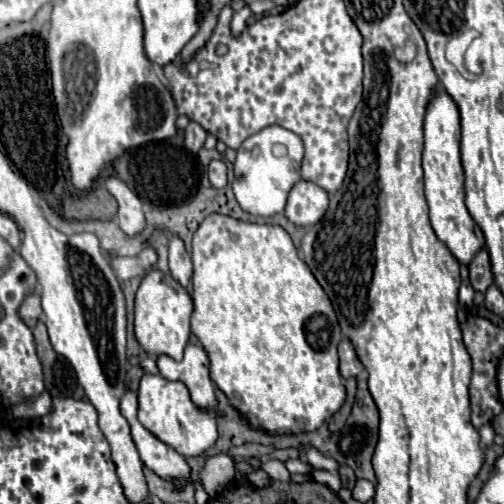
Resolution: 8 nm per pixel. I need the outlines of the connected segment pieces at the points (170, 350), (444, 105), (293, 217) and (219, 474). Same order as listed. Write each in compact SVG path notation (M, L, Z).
M152 269L144 275L138 291L136 291L136 307L134 307L134 335L138 345L148 355L168 355L174 361L180 361L184 347L190 337L190 315L192 315L192 297L190 293L172 279L172 275L164 275L158 269Z
M438 91L428 105L424 119L424 185L430 205L430 221L436 237L450 249L450 253L464 265L484 247L484 235L470 217L464 203L464 169L460 159L460 113L452 97Z
M298 181L286 203L286 217L294 225L316 225L328 209L328 193L312 181Z
M216 455L206 459L206 467L200 475L200 483L204 491L214 497L222 493L228 485L232 485L232 475L234 475L234 461L228 455Z

